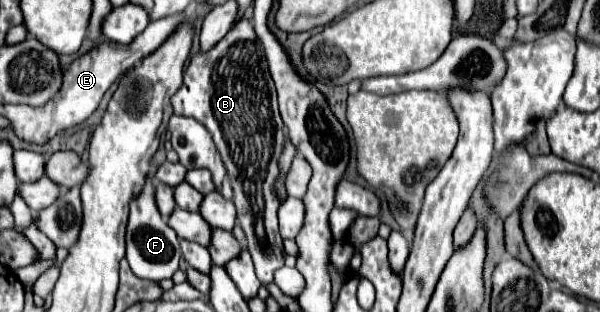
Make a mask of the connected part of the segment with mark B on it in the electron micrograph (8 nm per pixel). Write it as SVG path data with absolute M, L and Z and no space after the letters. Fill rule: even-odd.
M246 17L208 53L198 51L190 59L182 87L172 95L172 107L174 115L194 117L212 133L234 187L238 223L246 233L256 277L262 285L274 283L274 271L284 267L286 259L278 233L278 201L272 191L278 177L278 155L284 145L284 123L278 113L276 87L268 73L264 47Z

